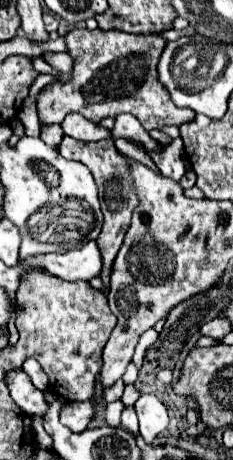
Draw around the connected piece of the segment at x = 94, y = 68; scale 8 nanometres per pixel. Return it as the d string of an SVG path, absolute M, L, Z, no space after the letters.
M86 29L68 31L64 35L66 49L74 59L68 81L54 79L38 95L38 117L42 123L62 123L68 113L80 113L88 121L98 123L104 117L132 113L146 131L162 129L166 125L184 125L194 119L192 109L180 109L172 103L166 89L158 81L156 65L166 41L152 35L122 33L118 29Z

